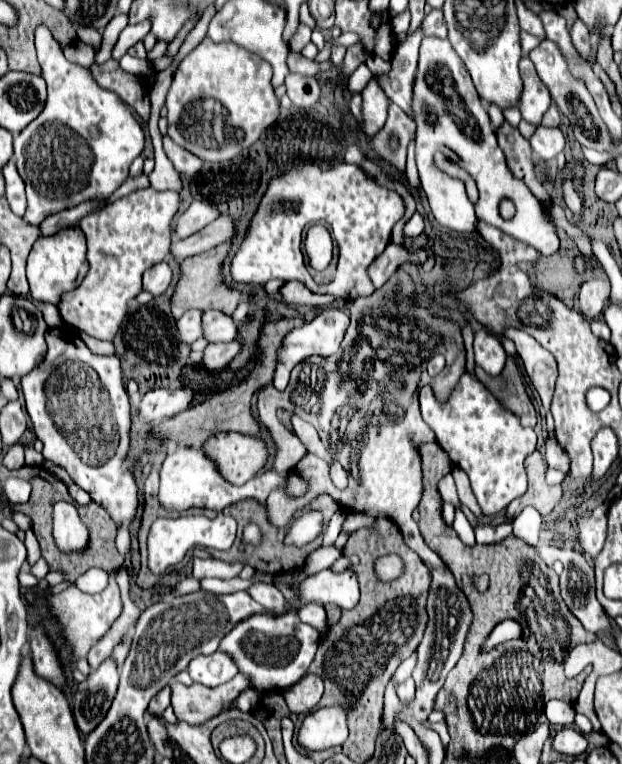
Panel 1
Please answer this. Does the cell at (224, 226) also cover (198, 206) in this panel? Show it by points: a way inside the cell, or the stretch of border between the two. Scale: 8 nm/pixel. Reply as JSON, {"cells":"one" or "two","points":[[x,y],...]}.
{"cells":"two","points":[[177,239],[186,239],[194,235],[203,227],[218,219],[220,214]]}

